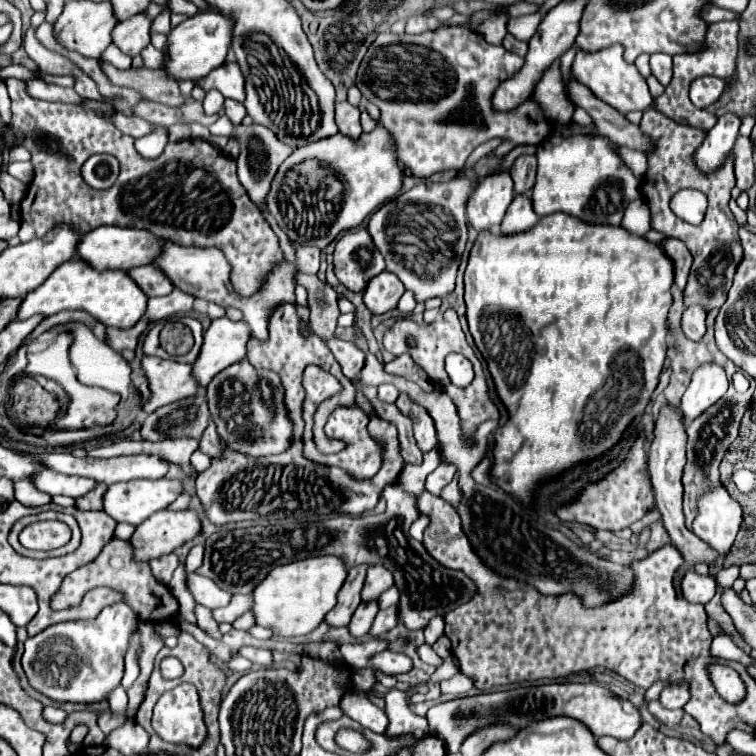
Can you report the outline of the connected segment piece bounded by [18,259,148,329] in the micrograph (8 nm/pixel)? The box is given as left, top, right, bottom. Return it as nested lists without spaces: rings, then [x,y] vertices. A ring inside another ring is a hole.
[[[72,259],[62,263],[38,289],[30,291],[26,299],[20,305],[18,319],[28,319],[36,313],[42,315],[54,315],[64,309],[84,309],[90,315],[94,315],[98,321],[102,321],[106,327],[120,327],[128,329],[140,321],[140,317],[146,313],[148,297],[142,293],[140,287],[128,277],[122,269],[104,269],[98,271],[90,267],[82,259]]]

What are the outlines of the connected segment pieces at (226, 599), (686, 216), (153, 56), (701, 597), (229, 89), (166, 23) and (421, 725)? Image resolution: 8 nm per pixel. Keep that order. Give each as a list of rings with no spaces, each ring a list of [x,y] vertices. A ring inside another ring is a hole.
[[[196,573],[187,575],[187,586],[196,603],[211,610],[228,605],[232,599],[232,595],[222,591],[212,579],[206,579]]]
[[[683,189],[677,192],[671,199],[671,209],[680,219],[698,225],[704,219],[706,213],[706,195],[694,189]],[[696,215],[696,219],[692,219]]]
[[[148,45],[148,47],[142,51],[142,59],[144,59],[144,65],[150,69],[162,68],[165,61],[165,53],[154,49],[152,45]]]
[[[690,569],[690,571],[686,571],[686,575],[682,579],[680,591],[688,603],[706,605],[716,593],[716,583],[714,583],[714,577],[698,575],[694,569]]]
[[[224,63],[222,67],[214,69],[210,75],[206,75],[198,81],[198,87],[202,87],[204,91],[218,89],[226,99],[234,99],[238,103],[242,103],[246,99],[244,75],[242,75],[238,63]]]
[[[164,11],[164,13],[160,13],[160,15],[154,19],[154,31],[168,35],[170,29],[172,29],[172,27],[170,27],[170,11]]]
[[[390,689],[384,693],[384,703],[386,703],[386,715],[390,719],[388,731],[386,735],[390,737],[398,737],[404,733],[412,733],[416,737],[428,735],[428,723],[424,717],[414,715],[408,707],[408,701],[404,697],[402,691],[398,689]]]

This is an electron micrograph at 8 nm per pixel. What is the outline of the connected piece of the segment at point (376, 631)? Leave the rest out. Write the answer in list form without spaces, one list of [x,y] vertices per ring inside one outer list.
[[[392,605],[388,609],[380,609],[376,619],[374,619],[374,625],[370,629],[370,635],[372,637],[382,637],[384,633],[388,633],[396,625],[398,625],[398,607]]]

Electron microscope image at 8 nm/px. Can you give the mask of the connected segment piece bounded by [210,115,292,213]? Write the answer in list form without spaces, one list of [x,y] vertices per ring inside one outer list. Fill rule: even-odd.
[[[222,115],[214,125],[210,125],[210,133],[212,135],[222,135],[222,137],[230,137],[230,139],[238,139],[240,141],[240,155],[238,155],[238,179],[244,185],[248,197],[256,203],[256,207],[260,207],[262,213],[268,213],[266,209],[266,195],[270,191],[270,183],[280,167],[280,163],[292,153],[292,147],[286,147],[284,143],[280,143],[276,139],[276,135],[272,131],[268,131],[262,125],[232,125],[230,119],[226,115]]]

